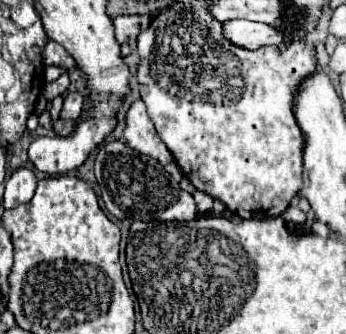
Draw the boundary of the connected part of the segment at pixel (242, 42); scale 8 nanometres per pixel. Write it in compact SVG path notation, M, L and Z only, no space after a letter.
M230 20L224 22L224 36L232 44L238 44L238 48L264 48L264 46L274 46L282 42L282 32L274 26L260 24L260 22L250 22L250 20Z

